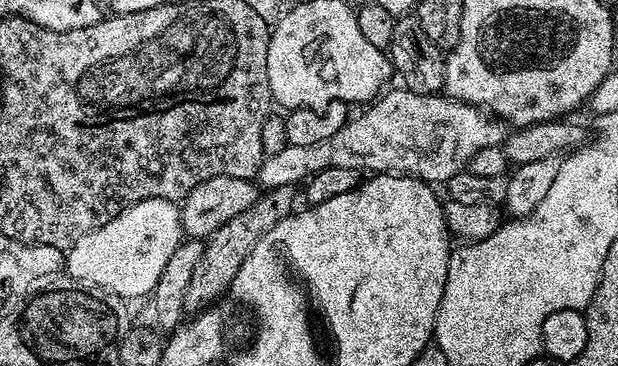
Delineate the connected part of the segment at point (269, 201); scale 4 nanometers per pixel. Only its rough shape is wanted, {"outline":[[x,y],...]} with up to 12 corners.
{"outline":[[267,189],[208,237],[185,313],[217,303],[262,234],[292,214],[295,189]]}

